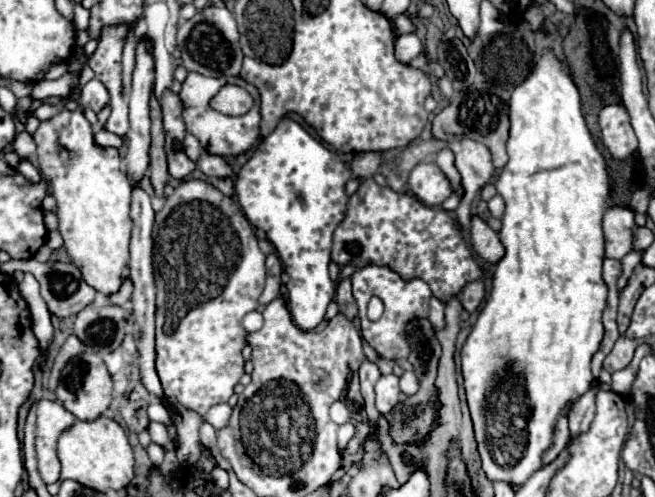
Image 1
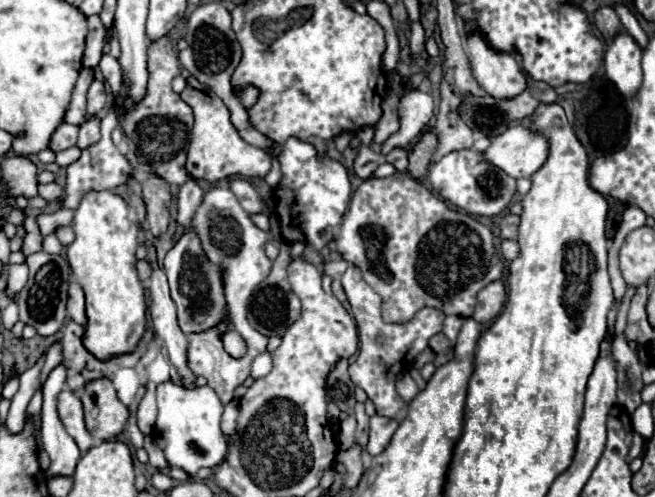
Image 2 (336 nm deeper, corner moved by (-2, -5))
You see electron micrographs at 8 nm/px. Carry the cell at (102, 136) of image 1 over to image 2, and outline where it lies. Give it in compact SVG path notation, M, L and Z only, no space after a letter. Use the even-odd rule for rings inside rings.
M90 120L80 126L80 136L78 136L78 148L86 150L88 146L96 144L100 140L100 120Z

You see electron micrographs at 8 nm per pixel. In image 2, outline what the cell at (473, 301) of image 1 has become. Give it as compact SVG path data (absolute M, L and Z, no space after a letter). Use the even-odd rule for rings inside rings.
M496 280L478 292L478 306L476 306L472 318L476 322L486 324L500 314L500 310L504 308L504 302L506 302L504 284L500 280Z

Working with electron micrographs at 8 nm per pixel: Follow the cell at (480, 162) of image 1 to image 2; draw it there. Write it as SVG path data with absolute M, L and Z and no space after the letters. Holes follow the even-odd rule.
M510 126L504 134L492 138L482 156L486 164L500 168L514 180L530 178L546 162L548 144L524 126Z

